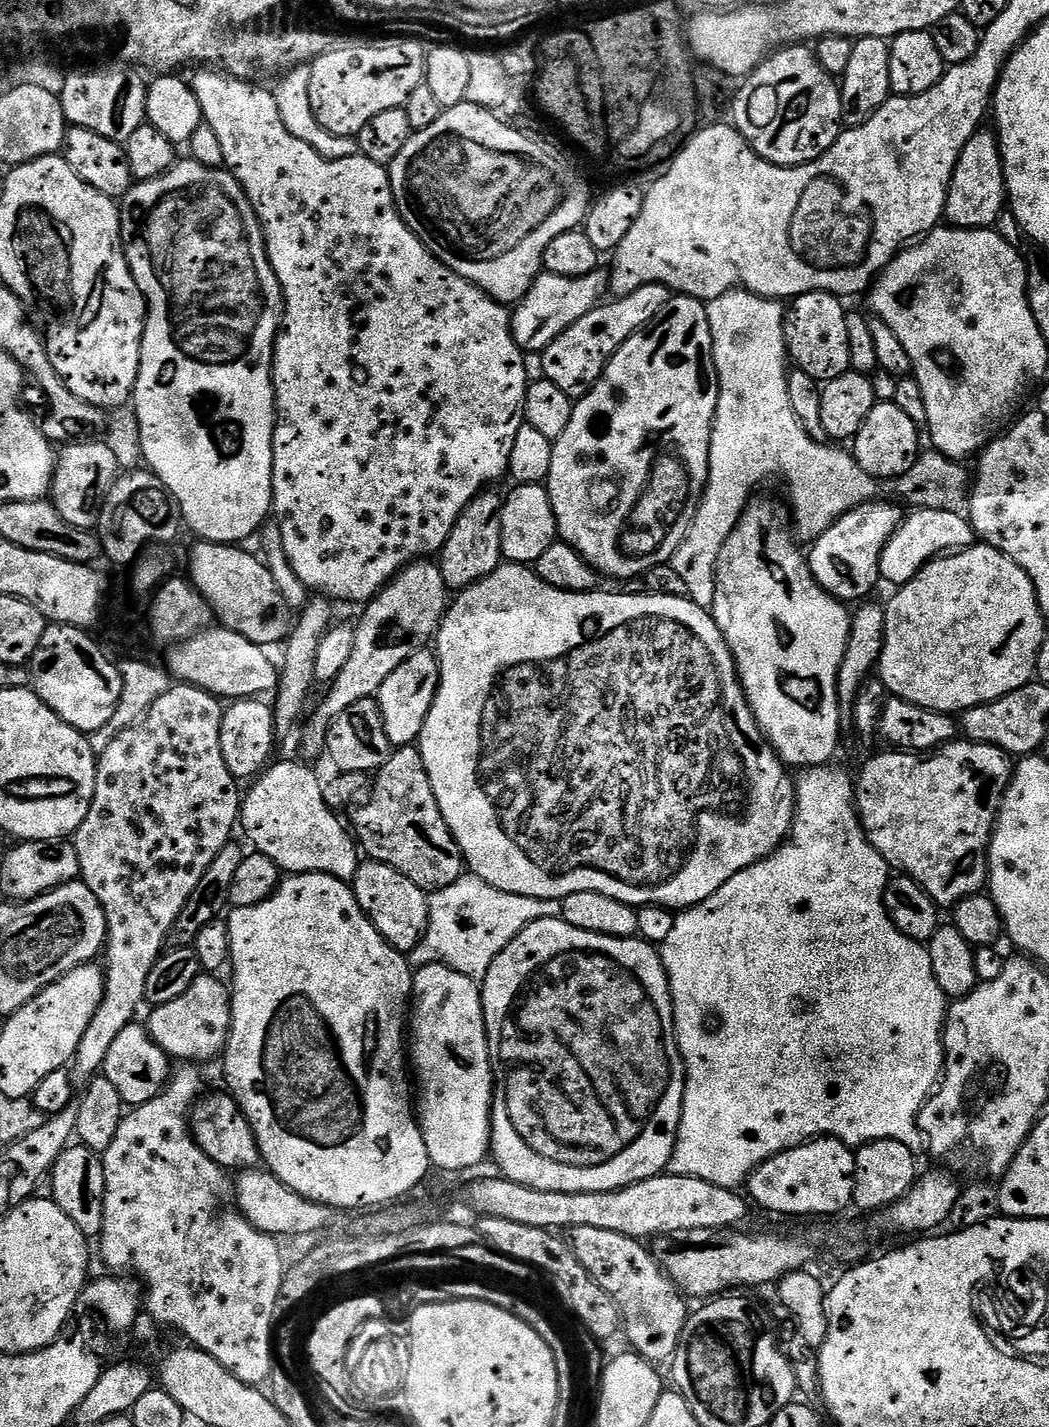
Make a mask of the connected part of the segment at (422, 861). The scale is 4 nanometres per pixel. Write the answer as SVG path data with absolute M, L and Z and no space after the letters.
M419 747L395 749L374 779L368 801L352 816L351 827L363 855L406 874L410 882L429 894L450 886L459 876L465 875L464 855L442 818L442 810L438 810Z

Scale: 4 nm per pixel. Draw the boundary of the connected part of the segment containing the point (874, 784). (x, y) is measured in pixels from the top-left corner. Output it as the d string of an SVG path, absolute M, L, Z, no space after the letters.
M975 742L945 744L927 754L881 751L868 760L854 780L856 813L868 840L882 854L889 869L909 876L938 906L955 906L967 896L975 896L988 879L988 841L996 826L996 813L1004 790L1012 778L1013 761L1009 753L989 744Z

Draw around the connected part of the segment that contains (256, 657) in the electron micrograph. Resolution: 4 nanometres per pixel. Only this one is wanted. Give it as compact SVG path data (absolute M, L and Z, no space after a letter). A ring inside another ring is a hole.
M223 626L209 627L198 635L191 636L189 640L169 647L167 652L167 671L177 681L192 684L228 702L260 698L265 695L263 692L275 693L280 682L277 665L268 661L268 656L264 653L267 651L261 645L250 642L242 638L242 634Z

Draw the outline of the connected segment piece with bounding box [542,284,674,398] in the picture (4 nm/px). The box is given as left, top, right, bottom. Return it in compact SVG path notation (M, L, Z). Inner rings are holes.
M647 284L638 286L638 290L630 294L597 304L585 316L578 318L574 326L567 328L562 335L554 338L554 342L550 342L544 348L542 353L544 379L554 382L554 386L558 386L558 390L562 390L568 396L573 398L585 396L588 389L600 381L612 355L639 328L645 328L673 295L671 288L661 284Z

